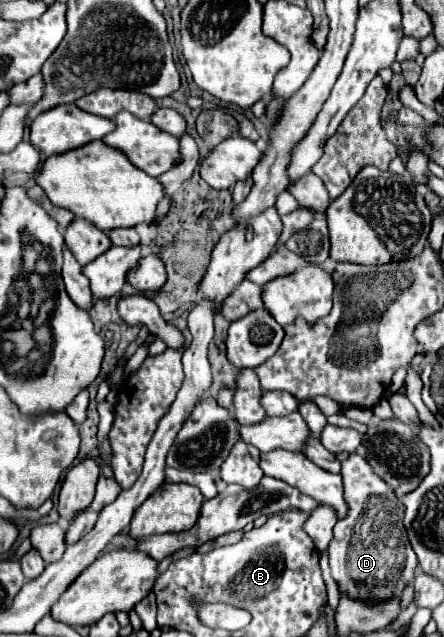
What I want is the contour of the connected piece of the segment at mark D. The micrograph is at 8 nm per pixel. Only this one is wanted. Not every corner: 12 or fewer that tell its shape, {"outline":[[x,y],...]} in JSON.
{"outline":[[358,453],[328,547],[352,597],[386,599],[418,567],[404,505]]}

